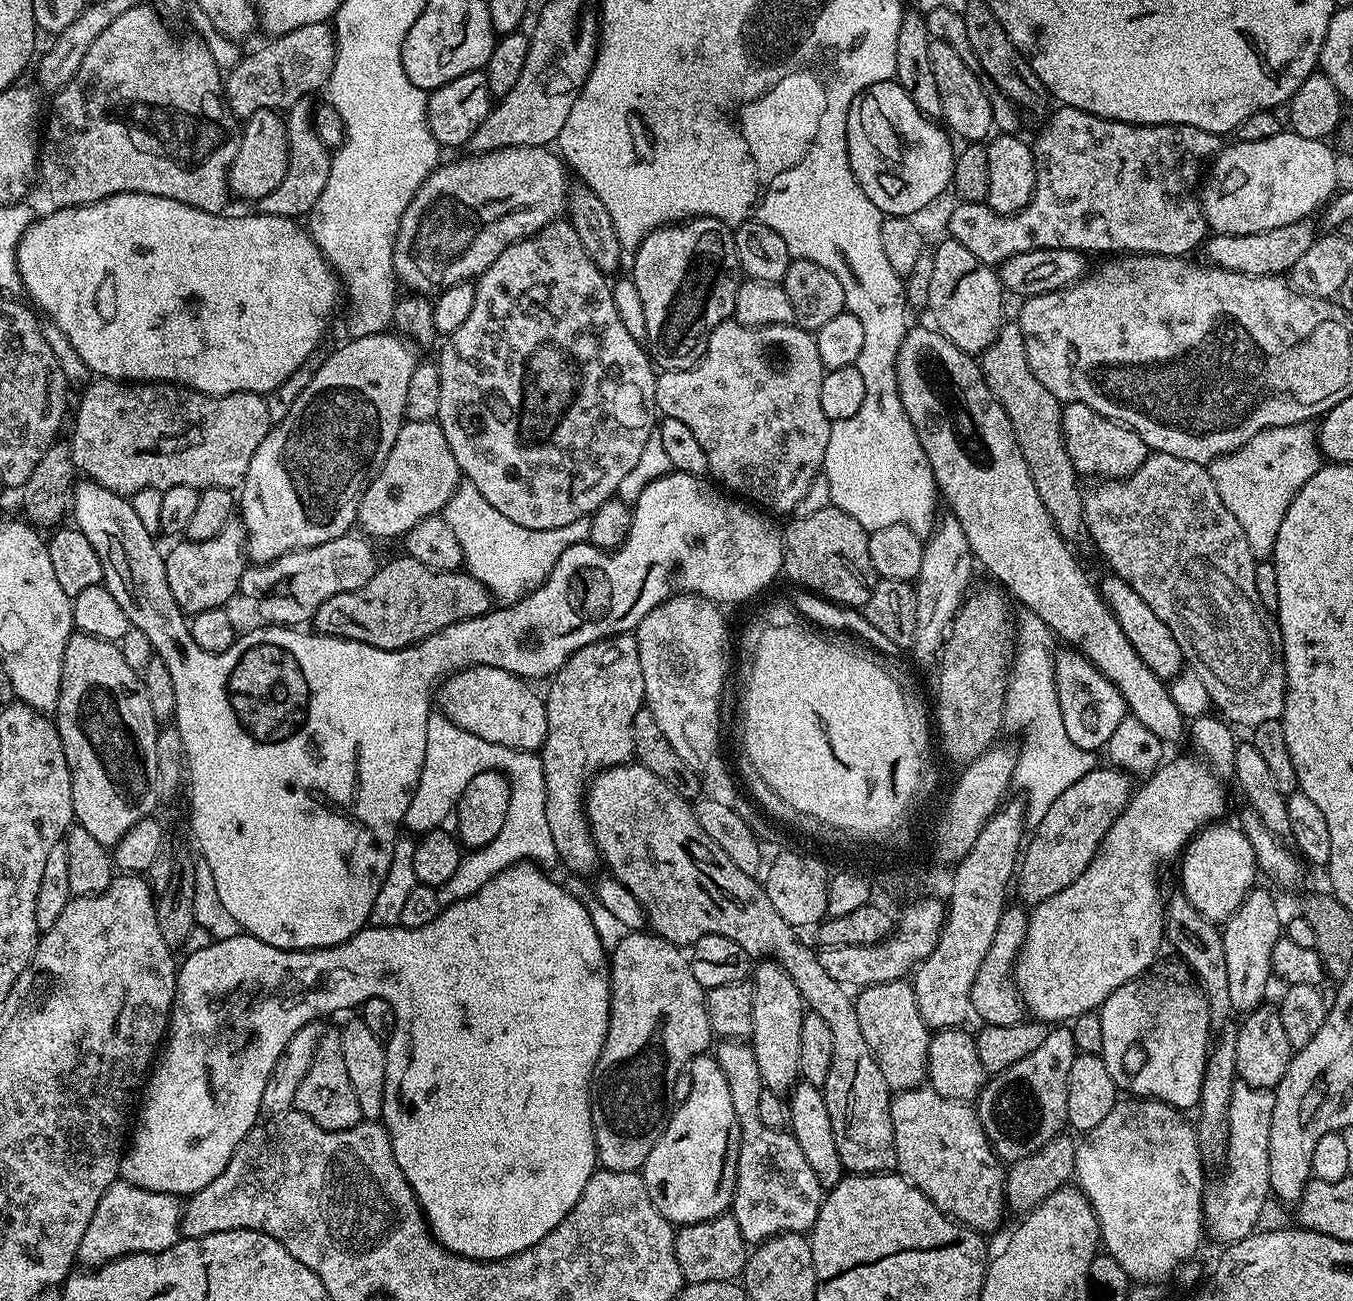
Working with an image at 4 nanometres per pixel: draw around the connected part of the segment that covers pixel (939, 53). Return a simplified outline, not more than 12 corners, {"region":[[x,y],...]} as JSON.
{"region":[[945,40],[930,66],[953,137],[987,141],[989,89]]}

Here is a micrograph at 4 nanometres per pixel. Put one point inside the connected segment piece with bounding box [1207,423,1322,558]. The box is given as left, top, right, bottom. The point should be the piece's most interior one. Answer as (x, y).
(1258, 481)

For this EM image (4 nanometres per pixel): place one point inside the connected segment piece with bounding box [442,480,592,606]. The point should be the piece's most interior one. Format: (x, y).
(510, 560)

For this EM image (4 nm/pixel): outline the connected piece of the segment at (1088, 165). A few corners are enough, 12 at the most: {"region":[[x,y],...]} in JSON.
{"region":[[1060,106],[1007,216],[957,202],[948,236],[1187,257],[1217,133]]}

